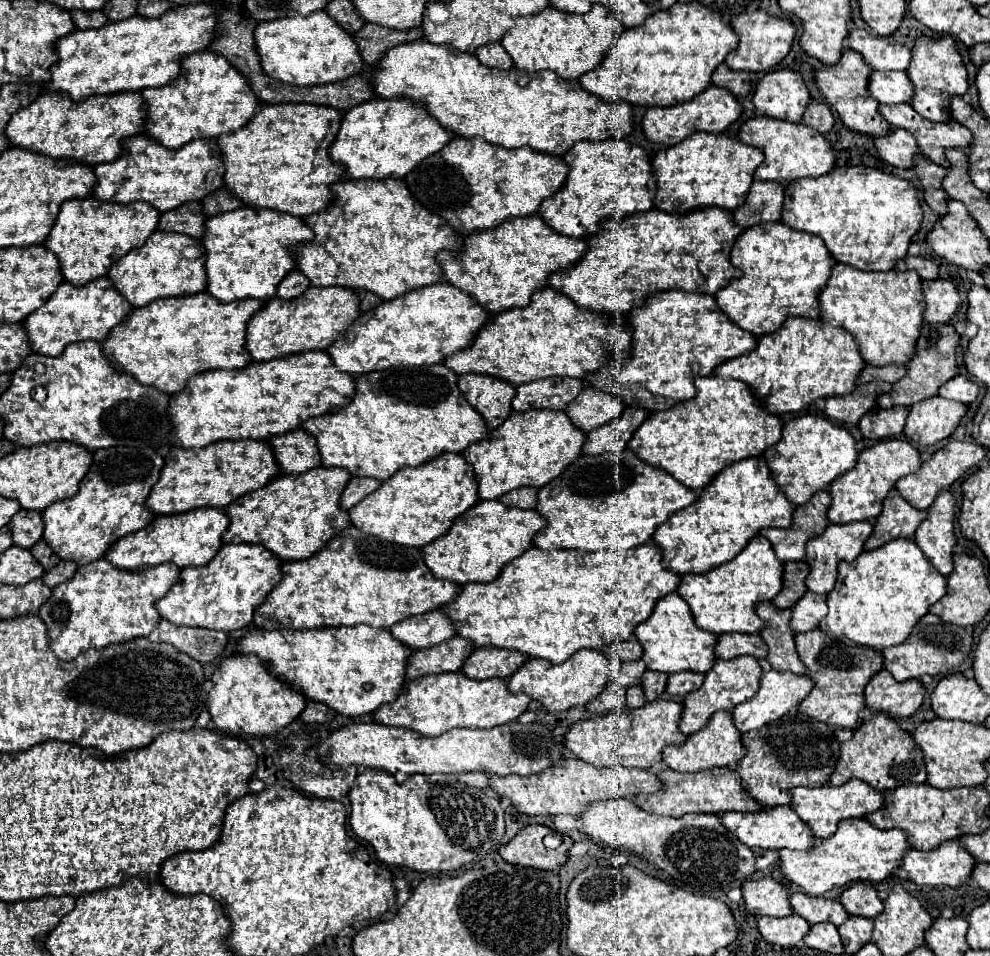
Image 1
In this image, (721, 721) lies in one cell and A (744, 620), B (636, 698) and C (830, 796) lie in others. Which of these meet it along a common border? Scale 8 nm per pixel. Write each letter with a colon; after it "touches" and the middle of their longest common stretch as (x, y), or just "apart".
A: apart
B: apart
C: apart

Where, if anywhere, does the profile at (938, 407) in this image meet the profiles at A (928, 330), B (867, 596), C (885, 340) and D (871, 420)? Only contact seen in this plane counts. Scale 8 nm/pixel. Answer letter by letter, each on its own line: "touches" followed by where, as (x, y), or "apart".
A: touches (923, 400)
B: apart
C: apart
D: touches (906, 420)

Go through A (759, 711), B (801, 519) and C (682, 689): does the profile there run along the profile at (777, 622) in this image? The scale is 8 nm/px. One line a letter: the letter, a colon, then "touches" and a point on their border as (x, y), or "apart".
A: touches (789, 672)
B: apart
C: apart

